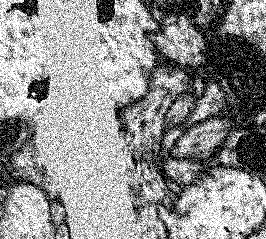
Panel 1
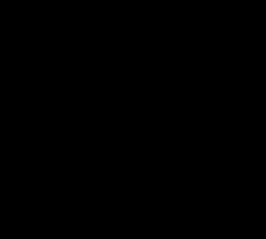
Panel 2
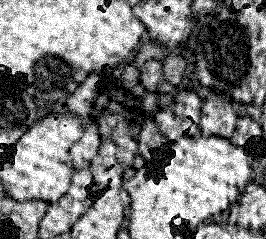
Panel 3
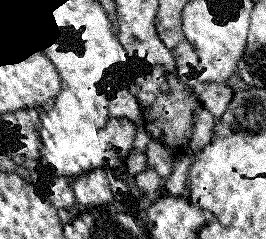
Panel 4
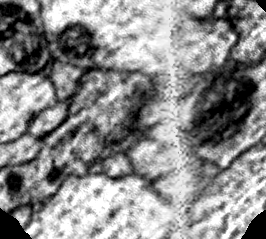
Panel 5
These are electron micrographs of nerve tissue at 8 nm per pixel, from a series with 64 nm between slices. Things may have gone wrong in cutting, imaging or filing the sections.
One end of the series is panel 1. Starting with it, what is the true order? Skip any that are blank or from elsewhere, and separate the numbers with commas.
1, 5, 4, 3

